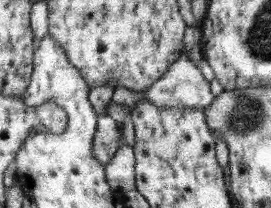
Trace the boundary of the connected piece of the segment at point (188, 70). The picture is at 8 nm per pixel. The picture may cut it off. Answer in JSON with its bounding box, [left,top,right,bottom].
[144,53,217,109]

